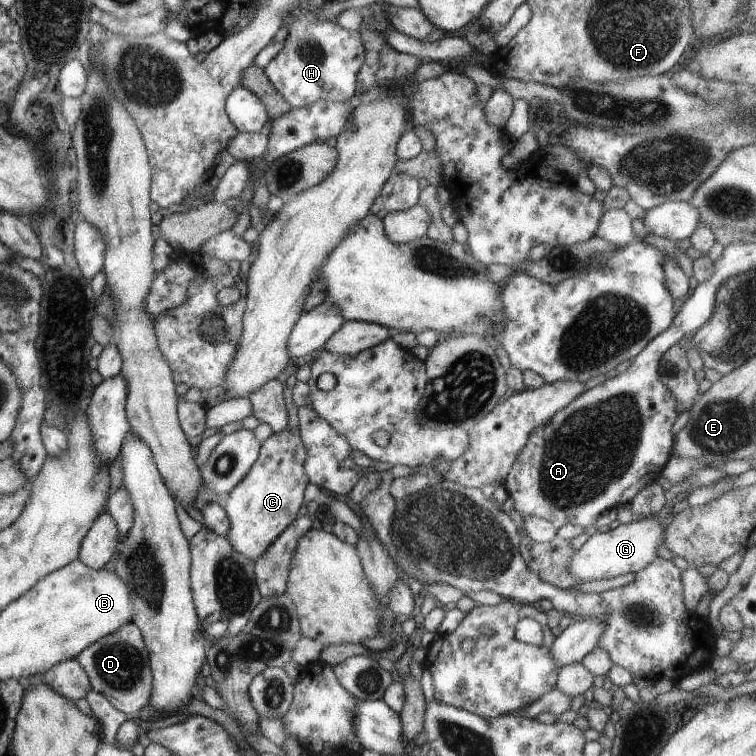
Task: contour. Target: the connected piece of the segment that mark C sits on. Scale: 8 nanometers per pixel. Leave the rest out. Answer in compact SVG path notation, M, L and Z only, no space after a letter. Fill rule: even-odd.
M287 426L262 440L257 458L245 476L228 490L224 509L229 526L225 538L232 549L250 561L261 556L285 527L291 524L299 506L305 504L303 489L308 483L303 468L305 457L305 447L298 430L290 431Z

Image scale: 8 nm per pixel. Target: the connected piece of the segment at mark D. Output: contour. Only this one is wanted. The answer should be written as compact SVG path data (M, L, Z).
M135 623L121 625L116 631L86 646L75 658L85 671L91 690L102 694L119 712L139 712L148 704L152 674L148 652Z

